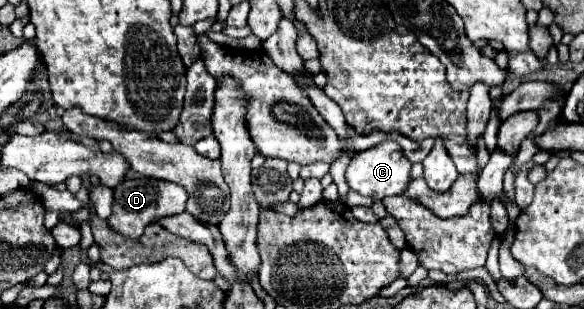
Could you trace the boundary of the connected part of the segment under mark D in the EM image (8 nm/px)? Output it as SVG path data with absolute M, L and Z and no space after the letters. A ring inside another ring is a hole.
M134 176L124 180L120 186L114 188L114 212L108 218L108 224L128 236L128 238L138 238L142 236L144 228L154 220L154 218L164 218L164 216L174 216L182 214L186 210L186 190L174 182L166 180L154 180L146 176ZM136 178L136 180L134 180Z

